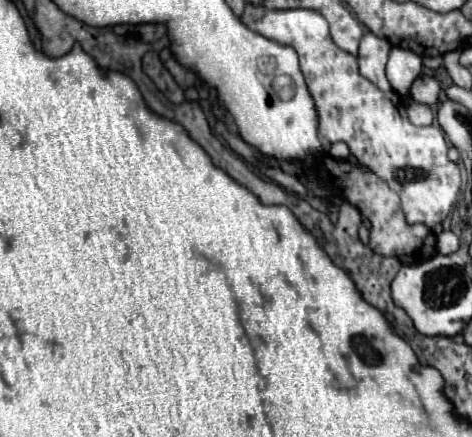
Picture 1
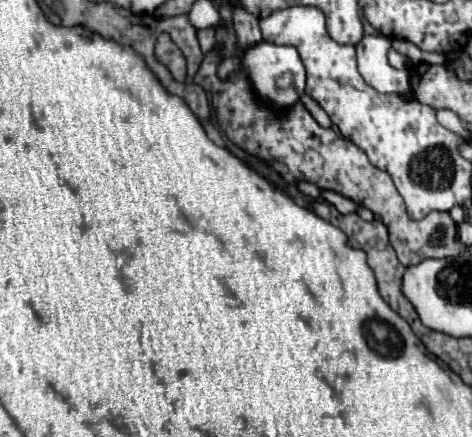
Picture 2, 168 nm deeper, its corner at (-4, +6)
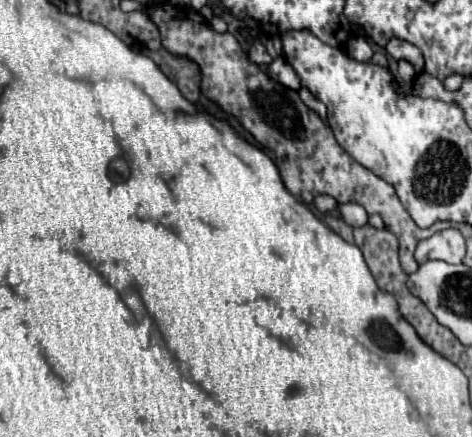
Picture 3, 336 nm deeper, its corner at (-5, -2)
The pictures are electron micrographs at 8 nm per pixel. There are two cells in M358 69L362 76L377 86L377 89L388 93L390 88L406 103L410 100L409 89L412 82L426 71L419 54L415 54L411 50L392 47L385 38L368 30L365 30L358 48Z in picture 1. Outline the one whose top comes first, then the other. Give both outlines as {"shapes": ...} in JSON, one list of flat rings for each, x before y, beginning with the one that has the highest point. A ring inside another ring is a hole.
{"shapes":[[[365,30,358,48,358,69,367,80,382,92,388,93,389,79,386,76,386,64,392,45,385,38]],[[392,47,386,64,386,76,390,82,390,89,404,102,410,100,410,86,412,82,426,70,419,54,411,50]]]}

